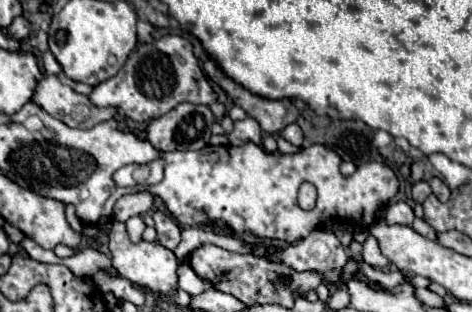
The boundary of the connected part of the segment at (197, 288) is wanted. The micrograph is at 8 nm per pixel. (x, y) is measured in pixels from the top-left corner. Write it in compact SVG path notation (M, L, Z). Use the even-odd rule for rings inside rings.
M181 263L181 269L179 269L179 287L191 295L199 295L203 291L209 291L209 289L215 289L215 283L213 281L207 281L207 279L201 279L189 263Z

